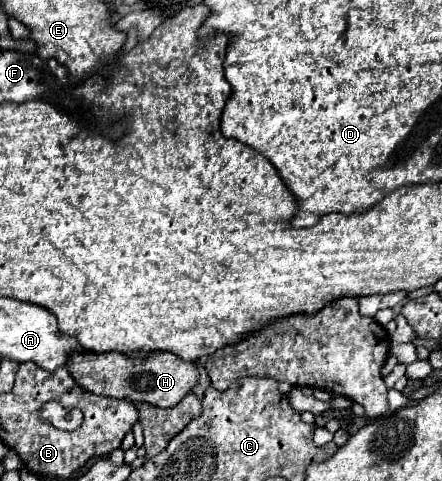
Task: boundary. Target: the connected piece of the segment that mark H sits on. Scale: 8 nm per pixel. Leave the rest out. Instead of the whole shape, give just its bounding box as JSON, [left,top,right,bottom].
[68,351,200,407]

